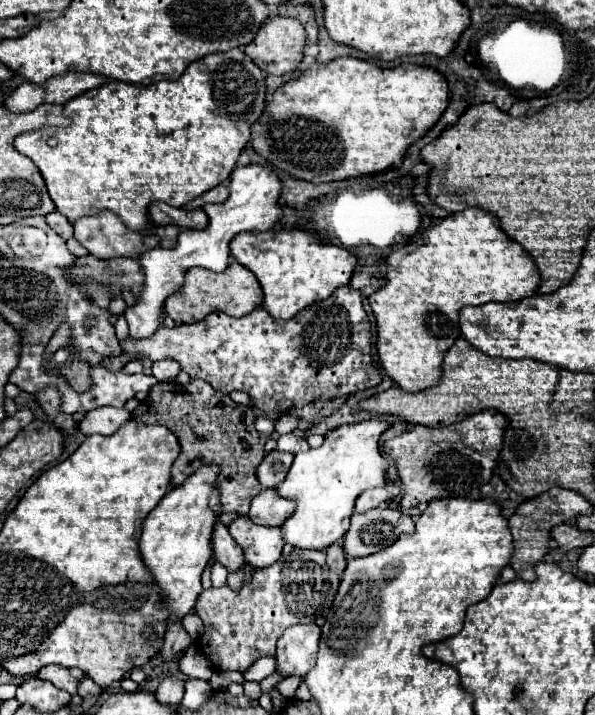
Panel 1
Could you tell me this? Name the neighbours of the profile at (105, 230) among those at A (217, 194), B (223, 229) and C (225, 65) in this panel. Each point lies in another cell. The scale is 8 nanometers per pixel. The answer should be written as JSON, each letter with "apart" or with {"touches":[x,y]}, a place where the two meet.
{"A":"apart","B":{"touches":[147,250]},"C":{"touches":[115,213]}}

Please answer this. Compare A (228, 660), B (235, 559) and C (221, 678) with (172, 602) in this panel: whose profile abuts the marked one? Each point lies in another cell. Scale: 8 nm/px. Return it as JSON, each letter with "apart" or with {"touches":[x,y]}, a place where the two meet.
{"A":{"touches":[197,600]},"B":{"touches":[210,539]},"C":"apart"}

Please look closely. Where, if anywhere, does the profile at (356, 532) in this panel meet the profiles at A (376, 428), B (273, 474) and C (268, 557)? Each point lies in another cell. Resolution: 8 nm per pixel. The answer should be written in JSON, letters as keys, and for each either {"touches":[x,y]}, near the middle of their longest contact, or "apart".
{"A":{"touches":[349,526]},"B":"apart","C":"apart"}

